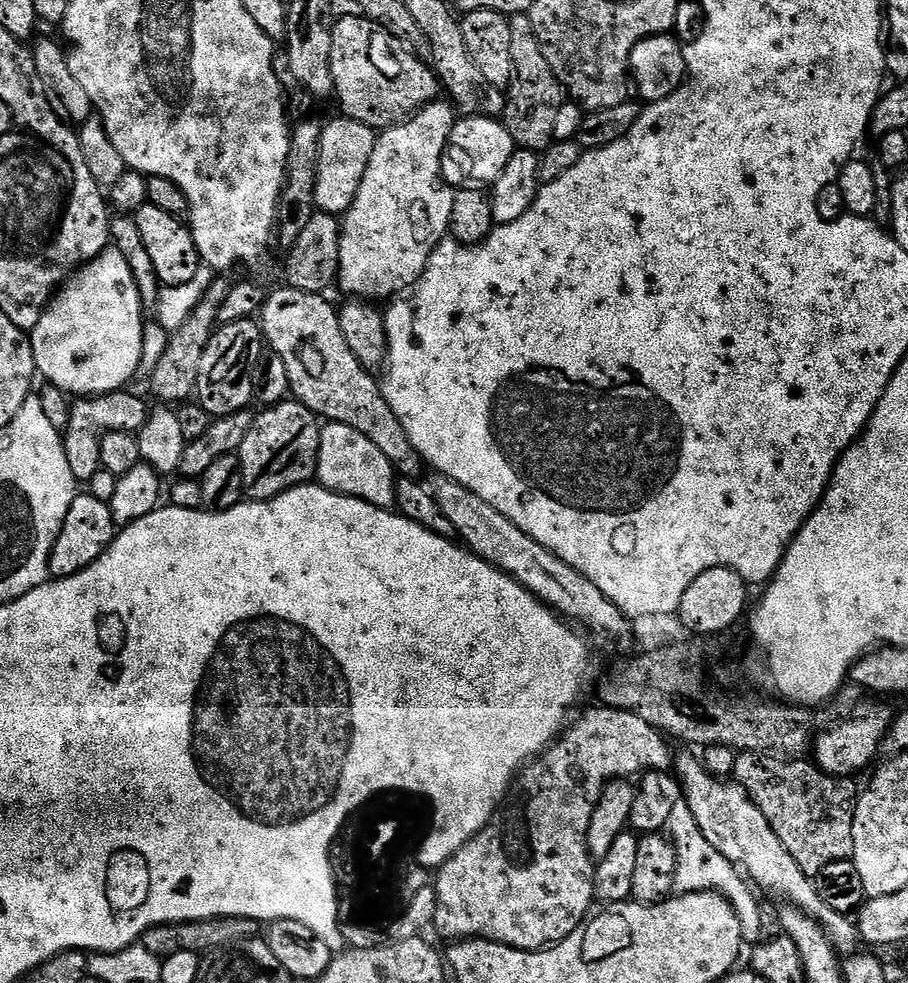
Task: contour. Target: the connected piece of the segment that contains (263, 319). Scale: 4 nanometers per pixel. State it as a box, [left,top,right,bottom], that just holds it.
[258,286,422,477]

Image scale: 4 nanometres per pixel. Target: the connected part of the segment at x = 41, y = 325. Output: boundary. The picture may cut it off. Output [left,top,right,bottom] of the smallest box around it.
[30,246,146,388]

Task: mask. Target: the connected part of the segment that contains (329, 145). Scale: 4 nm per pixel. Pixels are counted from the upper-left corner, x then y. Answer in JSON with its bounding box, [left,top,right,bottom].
[314,118,377,217]

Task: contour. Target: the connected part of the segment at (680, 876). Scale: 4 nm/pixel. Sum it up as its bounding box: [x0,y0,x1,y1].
[666,798,762,946]

